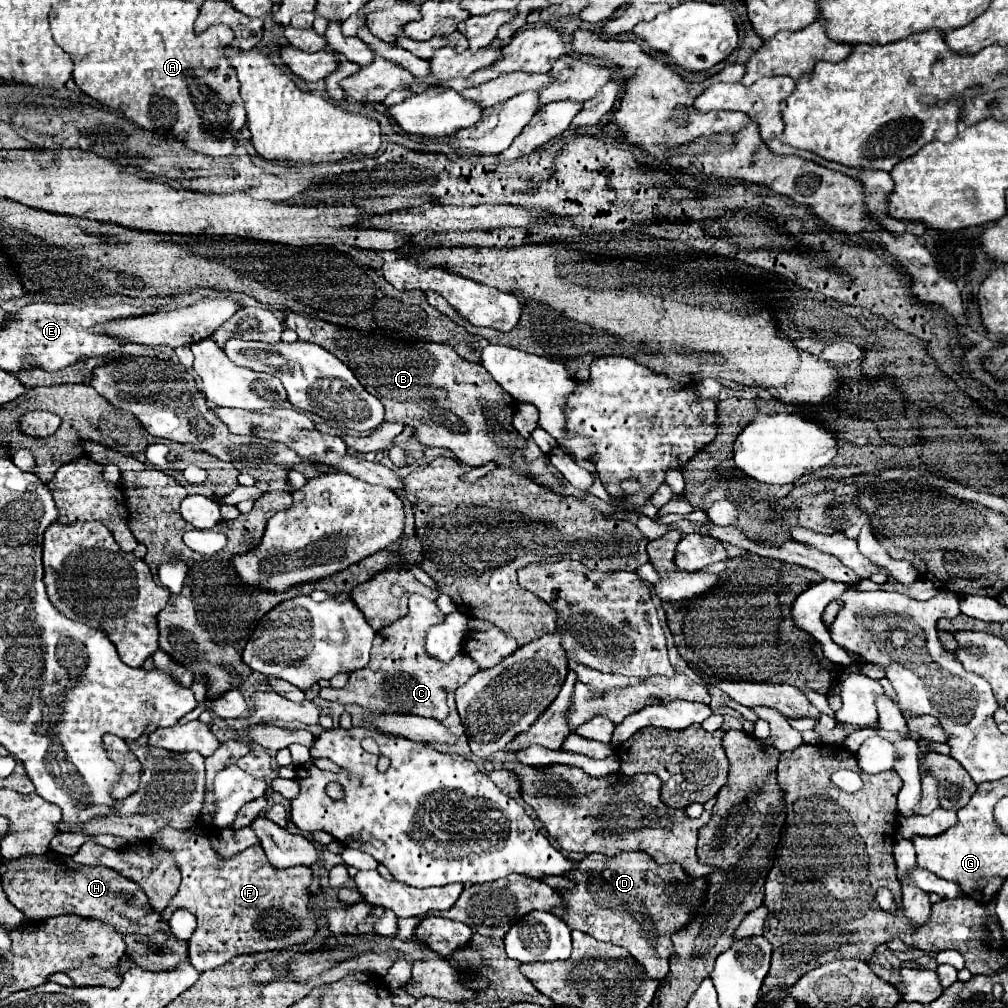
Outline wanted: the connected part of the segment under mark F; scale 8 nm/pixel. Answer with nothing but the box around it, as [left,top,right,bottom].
[152,829,318,971]

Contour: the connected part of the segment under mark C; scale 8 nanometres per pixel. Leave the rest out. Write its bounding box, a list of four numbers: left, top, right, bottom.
[320,595,478,721]

